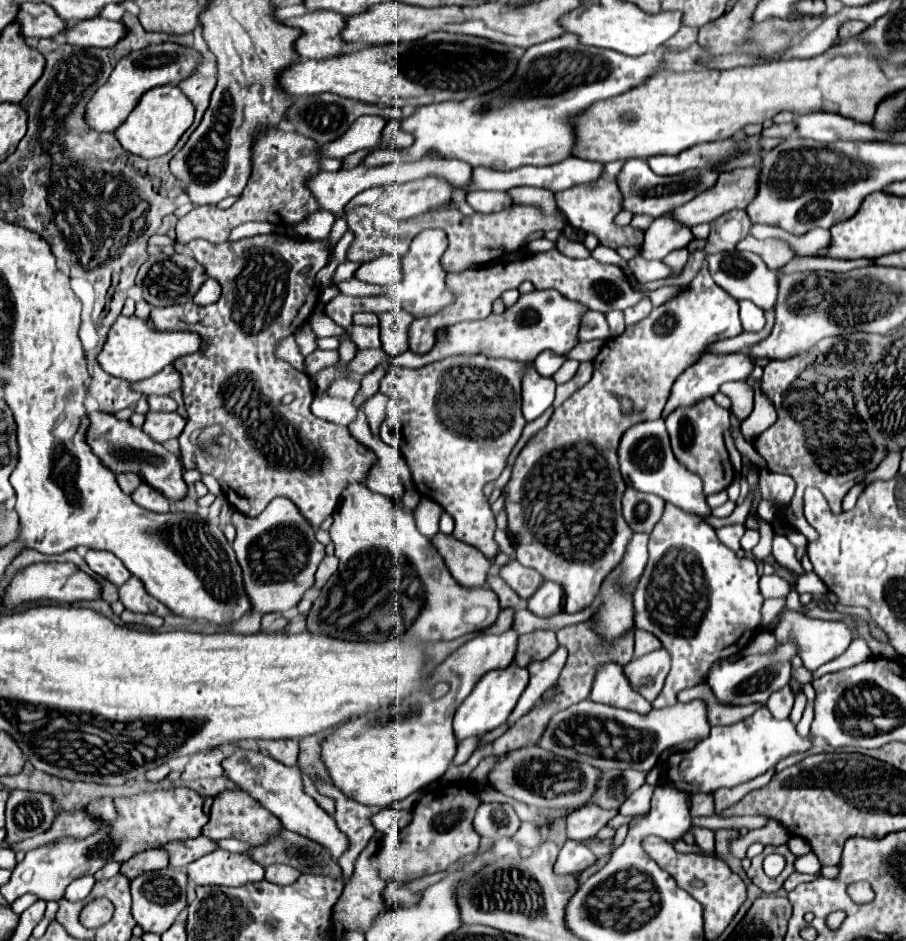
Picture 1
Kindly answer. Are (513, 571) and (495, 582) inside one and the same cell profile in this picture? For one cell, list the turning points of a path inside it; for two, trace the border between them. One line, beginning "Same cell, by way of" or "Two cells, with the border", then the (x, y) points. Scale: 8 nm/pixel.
Two cells, with the border (500, 575), (506, 581), (506, 584), (509, 584), (512, 587), (512, 590), (515, 590), (518, 593), (518, 596), (520, 596), (521, 601), (523, 603)

